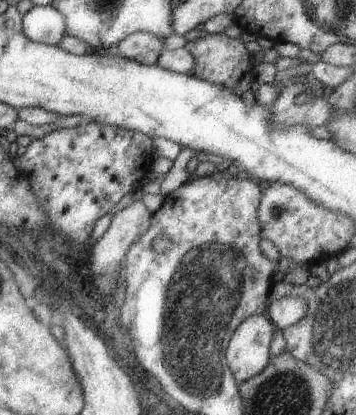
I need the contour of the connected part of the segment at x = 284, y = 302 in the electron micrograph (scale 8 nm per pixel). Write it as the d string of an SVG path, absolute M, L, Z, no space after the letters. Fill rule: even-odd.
M295 294L270 301L268 316L277 329L284 329L299 322L309 310L305 299Z

